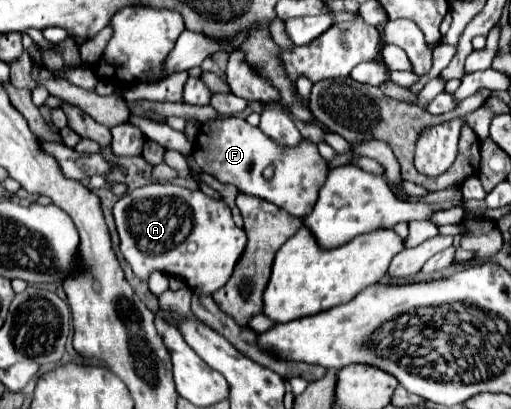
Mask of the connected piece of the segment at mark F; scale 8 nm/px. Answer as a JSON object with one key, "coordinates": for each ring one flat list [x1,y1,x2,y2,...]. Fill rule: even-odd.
{"coordinates":[[238,116,216,118,212,122,202,124,200,134,194,142,192,156,194,156,194,164,202,172,212,174,220,182,234,184,244,194,252,194,262,200,268,200,298,218,312,212,318,200,318,190,322,188,330,172,328,162,320,156,318,146,312,140,302,138,300,144,286,146,266,136,260,128,250,126,244,118],[266,166,274,166,274,176,270,180,262,176,262,170]]}

